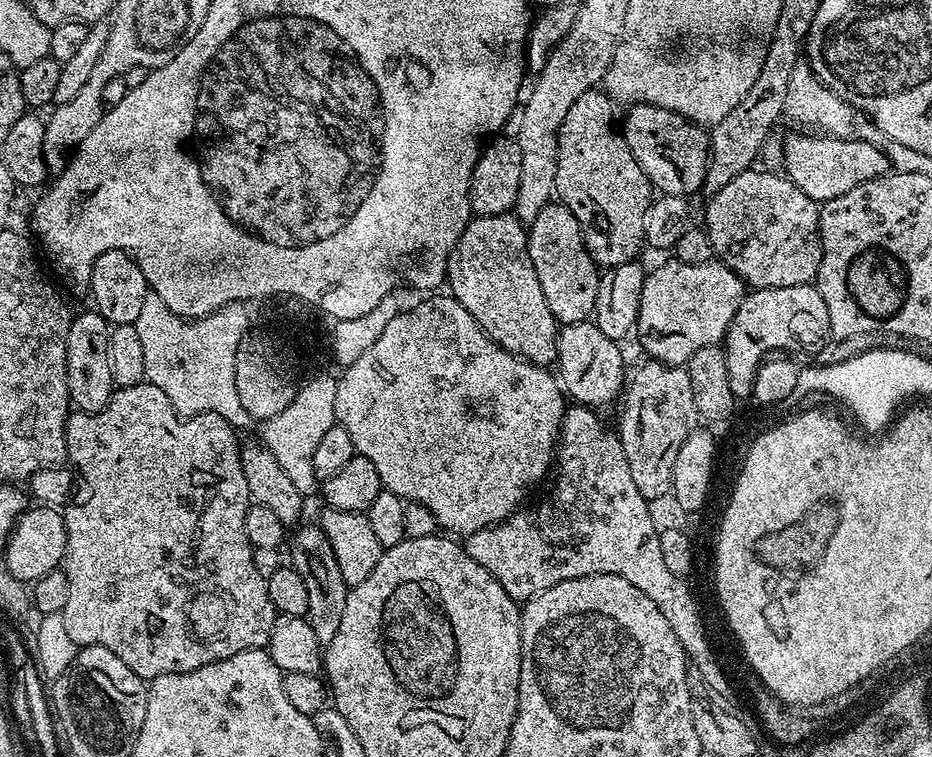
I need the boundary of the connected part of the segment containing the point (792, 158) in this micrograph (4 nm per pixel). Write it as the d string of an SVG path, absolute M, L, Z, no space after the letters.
M825 134L792 136L784 144L784 168L788 179L793 180L809 198L823 202L854 190L867 180L887 176L890 171L888 156L880 148L858 138L836 139Z

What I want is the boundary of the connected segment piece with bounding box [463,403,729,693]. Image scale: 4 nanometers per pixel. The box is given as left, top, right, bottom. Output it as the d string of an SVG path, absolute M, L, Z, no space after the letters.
M573 403L571 407L565 411L564 423L560 425L560 434L558 437L558 455L554 460L554 476L556 472L556 489L552 492L552 504L548 500L544 500L541 504L536 504L533 508L529 506L521 507L512 513L506 520L500 521L499 524L492 524L489 528L483 528L477 532L467 533L466 539L463 541L466 554L470 554L470 558L474 558L474 562L478 562L478 566L482 566L493 578L495 578L502 590L506 590L506 594L510 594L510 598L517 602L527 602L533 596L540 592L550 590L550 586L558 586L558 582L566 582L574 578L582 578L583 576L621 576L626 578L626 582L630 582L630 586L638 586L638 590L642 590L642 594L646 594L646 598L650 598L650 602L654 602L654 606L658 606L658 610L662 610L662 614L666 614L666 622L670 622L670 630L674 630L674 634L678 638L678 642L682 642L684 652L687 654L691 667L694 669L695 675L706 686L710 686L710 690L718 690L727 693L728 676L720 669L720 664L716 661L716 656L712 653L712 644L708 641L708 636L704 633L704 620L700 617L700 604L696 601L694 593L688 589L689 581L685 577L673 574L666 566L666 562L662 558L662 546L660 545L660 534L658 524L652 521L652 512L649 501L645 500L642 494L638 494L638 486L634 486L634 478L630 475L630 462L626 462L626 450L622 450L622 442L620 441L619 431L615 427L607 428L600 421L600 416L595 407L587 404Z

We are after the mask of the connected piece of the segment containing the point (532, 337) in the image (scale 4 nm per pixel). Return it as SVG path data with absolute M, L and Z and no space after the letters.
M503 212L469 220L448 257L446 284L452 287L450 295L498 346L530 364L557 363L560 328L546 306L546 294L534 274L534 262L530 262L528 234L517 216Z

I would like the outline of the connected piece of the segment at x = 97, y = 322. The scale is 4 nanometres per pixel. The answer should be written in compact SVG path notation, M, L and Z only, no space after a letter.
M89 310L71 317L66 336L66 382L69 401L81 412L101 412L110 402L114 391L110 374L110 325L101 312Z

